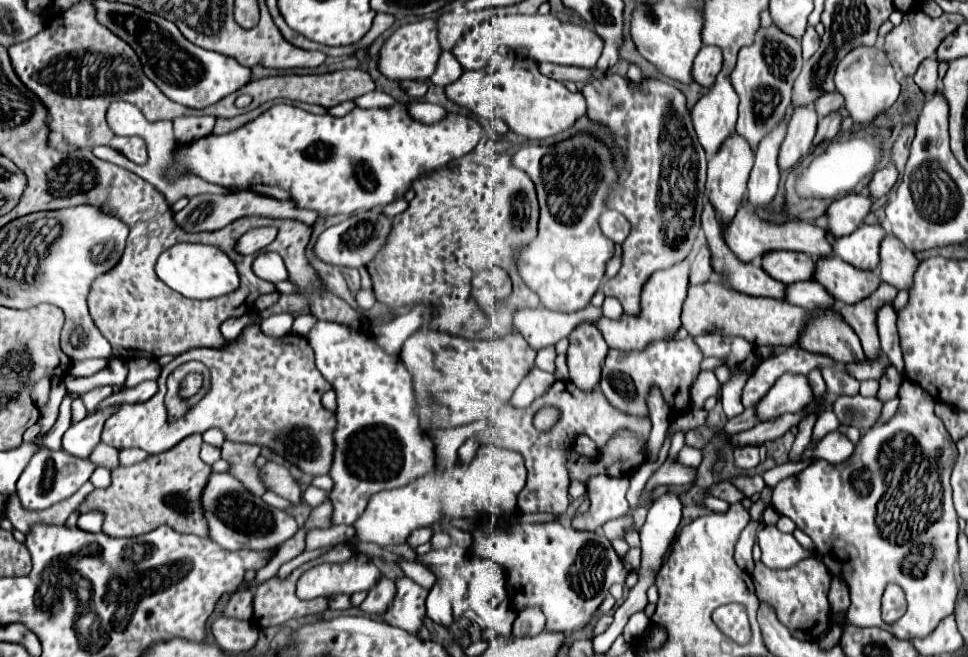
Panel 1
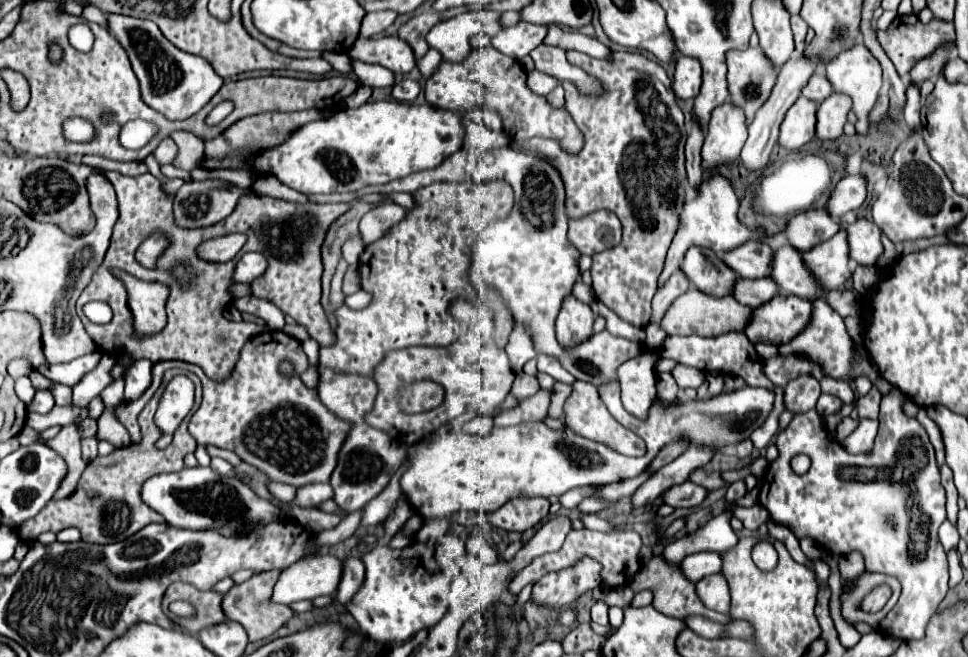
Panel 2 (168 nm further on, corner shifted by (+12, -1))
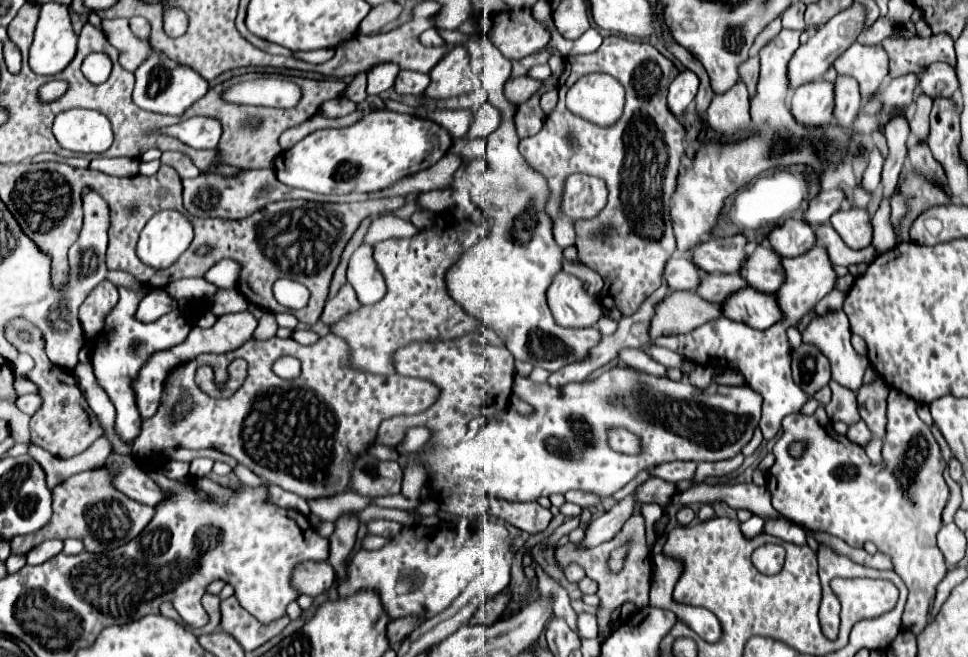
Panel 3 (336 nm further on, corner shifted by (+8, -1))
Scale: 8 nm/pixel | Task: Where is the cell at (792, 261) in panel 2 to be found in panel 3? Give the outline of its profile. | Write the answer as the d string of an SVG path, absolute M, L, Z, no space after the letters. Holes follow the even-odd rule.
M758 247L742 265L740 275L748 281L750 287L762 293L778 293L786 273L780 255L776 255L774 249Z

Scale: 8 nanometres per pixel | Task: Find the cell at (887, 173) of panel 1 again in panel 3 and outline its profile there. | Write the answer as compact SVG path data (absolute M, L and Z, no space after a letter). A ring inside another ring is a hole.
M830 189L830 191L822 191L818 197L814 197L808 203L808 211L804 215L804 219L816 227L816 225L824 225L830 221L830 217L840 211L842 201L846 201L846 195L842 189Z

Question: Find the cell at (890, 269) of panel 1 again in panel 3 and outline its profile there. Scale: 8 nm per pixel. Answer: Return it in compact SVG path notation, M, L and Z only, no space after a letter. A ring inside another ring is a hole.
M848 209L832 215L832 227L850 249L864 249L872 245L872 221L866 209Z

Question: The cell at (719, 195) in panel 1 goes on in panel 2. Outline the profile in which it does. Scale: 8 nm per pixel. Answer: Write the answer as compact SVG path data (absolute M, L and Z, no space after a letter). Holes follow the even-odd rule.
M730 101L718 105L712 111L712 119L706 125L706 139L702 147L702 167L714 169L722 163L732 163L748 137L746 117L742 109L736 109Z

